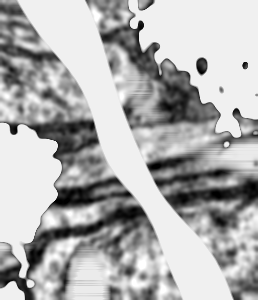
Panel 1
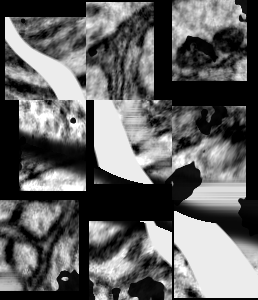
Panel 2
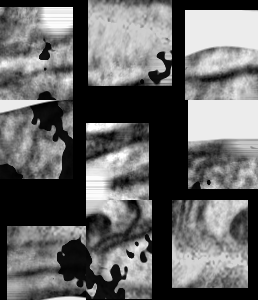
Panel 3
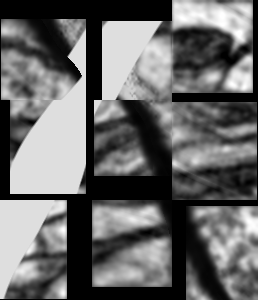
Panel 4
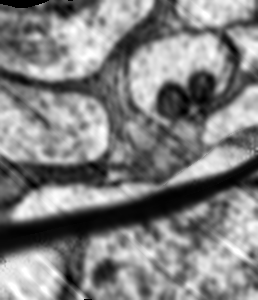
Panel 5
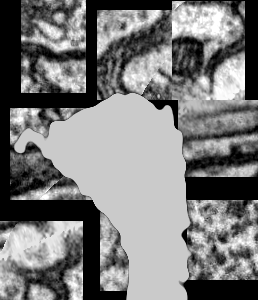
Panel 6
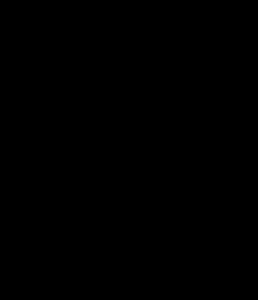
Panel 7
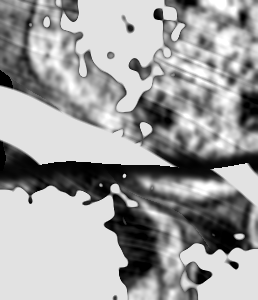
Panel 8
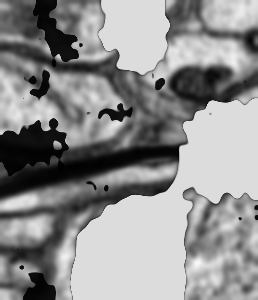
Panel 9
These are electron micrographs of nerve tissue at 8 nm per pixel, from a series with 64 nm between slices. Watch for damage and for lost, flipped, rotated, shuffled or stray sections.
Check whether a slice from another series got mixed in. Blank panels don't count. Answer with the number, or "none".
8

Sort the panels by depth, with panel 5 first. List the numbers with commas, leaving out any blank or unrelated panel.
5, 2, 3, 9, 6, 1, 4

